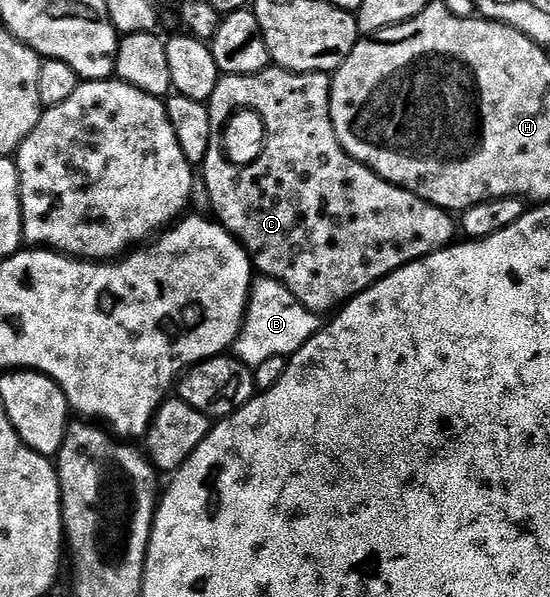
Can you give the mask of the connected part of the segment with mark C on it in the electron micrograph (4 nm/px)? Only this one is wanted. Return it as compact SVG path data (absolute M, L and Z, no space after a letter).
M269 66L263 68L261 72L255 72L253 76L221 75L208 104L212 137L202 165L204 188L208 191L208 200L212 203L213 210L216 211L215 219L235 240L240 241L240 245L252 260L253 269L261 277L271 278L282 284L286 290L290 290L292 297L303 308L317 314L325 314L324 312L328 311L331 313L337 306L365 292L390 273L412 264L415 260L421 260L424 256L429 256L431 252L449 247L458 236L457 221L444 209L418 198L418 194L410 190L399 188L398 185L384 180L378 174L374 174L368 165L352 157L351 151L336 139L336 131L332 129L332 120L328 117L329 99L330 76L327 72L287 72L284 68Z

